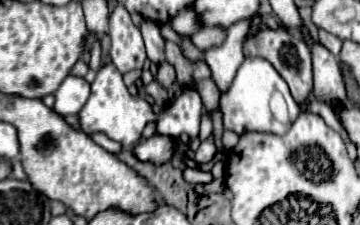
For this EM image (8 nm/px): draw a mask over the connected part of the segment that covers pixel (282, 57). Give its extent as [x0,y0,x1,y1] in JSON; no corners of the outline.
[244,27,312,103]

